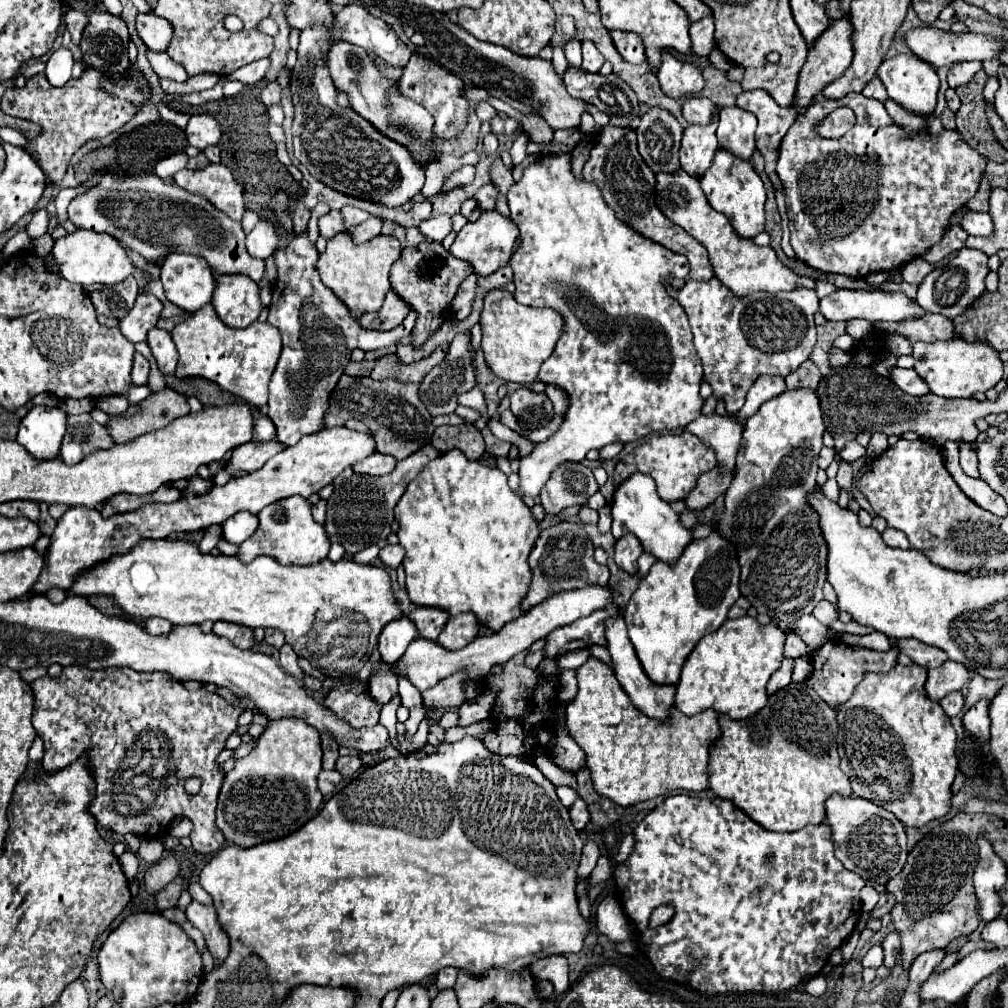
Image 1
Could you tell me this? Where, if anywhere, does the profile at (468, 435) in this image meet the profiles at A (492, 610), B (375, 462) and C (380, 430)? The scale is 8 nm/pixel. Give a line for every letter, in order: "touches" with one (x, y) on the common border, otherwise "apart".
A: touches (461, 451)
B: apart
C: touches (432, 434)

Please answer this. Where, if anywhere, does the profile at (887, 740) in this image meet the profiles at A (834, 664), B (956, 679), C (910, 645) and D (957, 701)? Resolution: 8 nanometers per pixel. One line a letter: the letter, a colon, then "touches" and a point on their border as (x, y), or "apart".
A: touches (862, 679)
B: touches (925, 688)
C: touches (920, 665)
D: touches (943, 710)

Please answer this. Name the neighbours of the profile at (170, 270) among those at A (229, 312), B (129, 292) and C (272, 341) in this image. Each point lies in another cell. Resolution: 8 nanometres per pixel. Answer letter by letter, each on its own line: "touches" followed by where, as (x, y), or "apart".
A: touches (213, 288)
B: apart
C: touches (202, 307)

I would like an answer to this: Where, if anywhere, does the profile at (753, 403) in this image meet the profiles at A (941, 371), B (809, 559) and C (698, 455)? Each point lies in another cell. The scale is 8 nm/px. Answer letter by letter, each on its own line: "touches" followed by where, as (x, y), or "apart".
A: apart
B: touches (764, 403)
C: apart

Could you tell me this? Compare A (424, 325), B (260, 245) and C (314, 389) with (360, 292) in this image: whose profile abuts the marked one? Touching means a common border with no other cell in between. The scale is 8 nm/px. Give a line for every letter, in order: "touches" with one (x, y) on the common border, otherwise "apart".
A: touches (391, 268)
B: apart
C: touches (333, 291)

